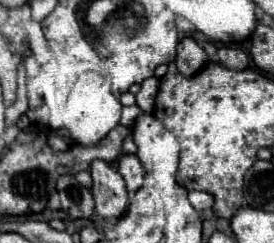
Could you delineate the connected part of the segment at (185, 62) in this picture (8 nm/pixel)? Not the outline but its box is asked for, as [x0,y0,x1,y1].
[174,37,208,77]

